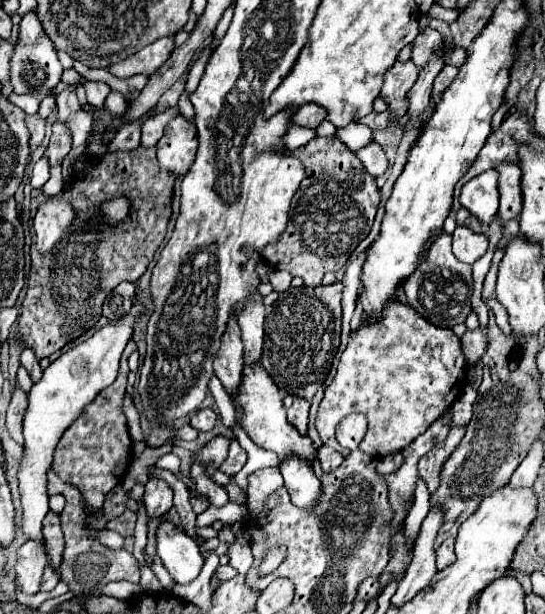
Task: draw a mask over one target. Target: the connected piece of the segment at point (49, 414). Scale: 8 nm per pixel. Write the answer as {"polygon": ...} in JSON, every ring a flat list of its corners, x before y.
{"polygon":[[134,299,132,309,118,323,104,325,90,339,60,355,56,361,50,363,42,379,32,385,32,391,28,395,28,409,24,417,24,441,26,441,24,453,26,455,18,471,20,497,22,497,22,509,24,509,22,527,24,527,24,533,30,535,32,539,42,541,42,519,48,513,46,471,52,465,54,447,60,441,60,435,64,433,64,429,68,429,68,425,80,415,80,411,84,411,90,399,96,397,104,387,108,387,116,379,122,351,126,349,126,343,132,339,136,321,144,313,146,313,146,305]]}

